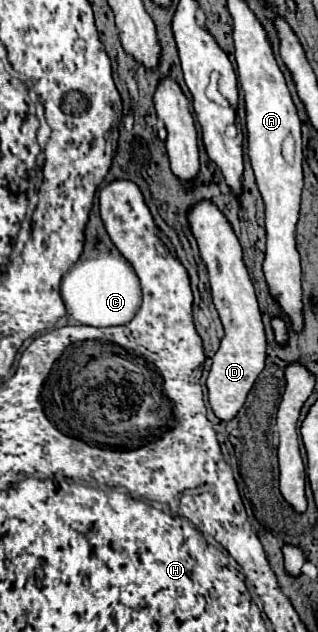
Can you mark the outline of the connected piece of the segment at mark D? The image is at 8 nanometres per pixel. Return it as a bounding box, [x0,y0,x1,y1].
[187,201,267,421]

